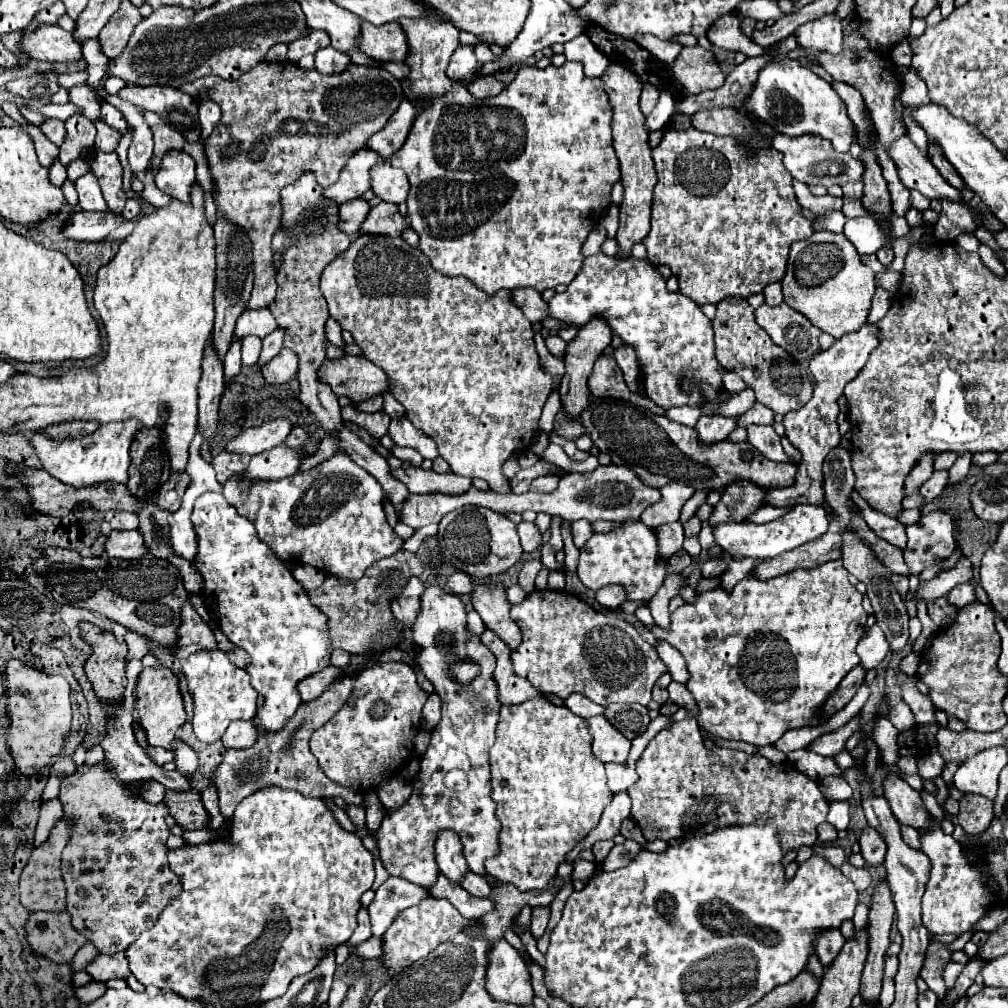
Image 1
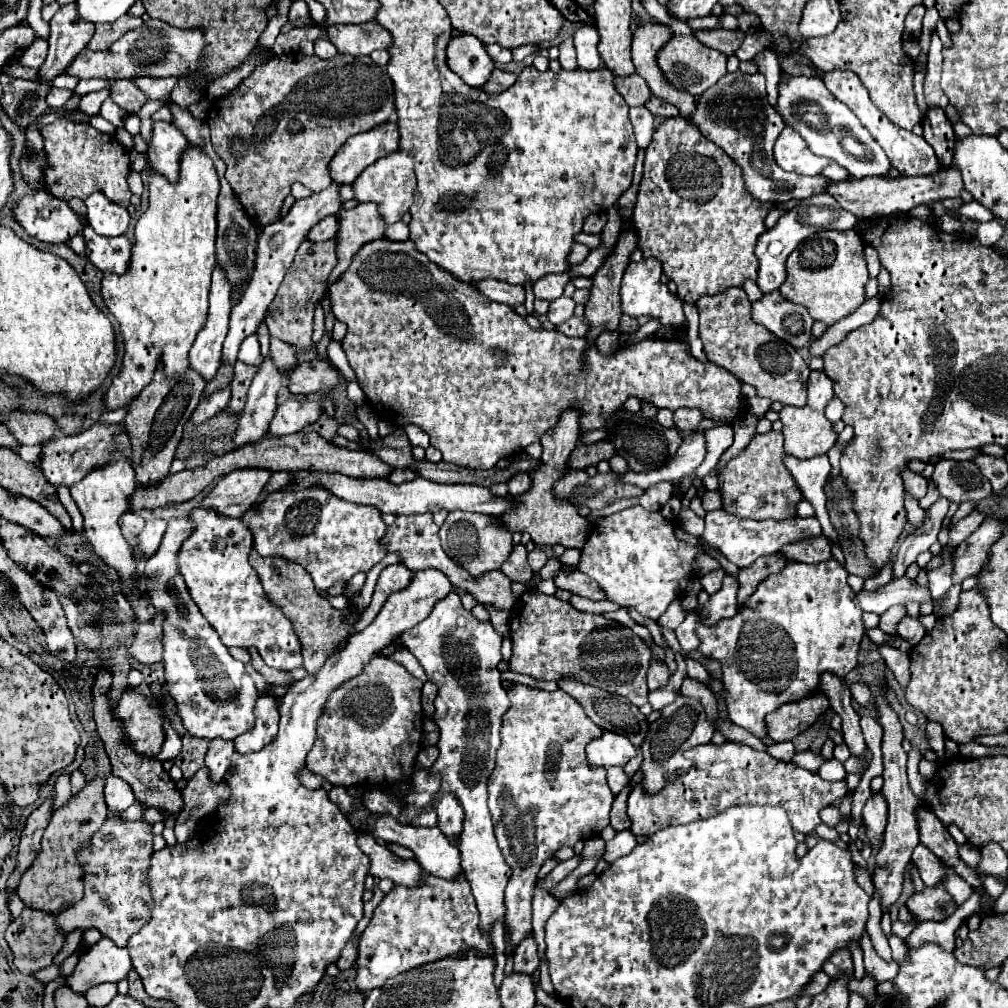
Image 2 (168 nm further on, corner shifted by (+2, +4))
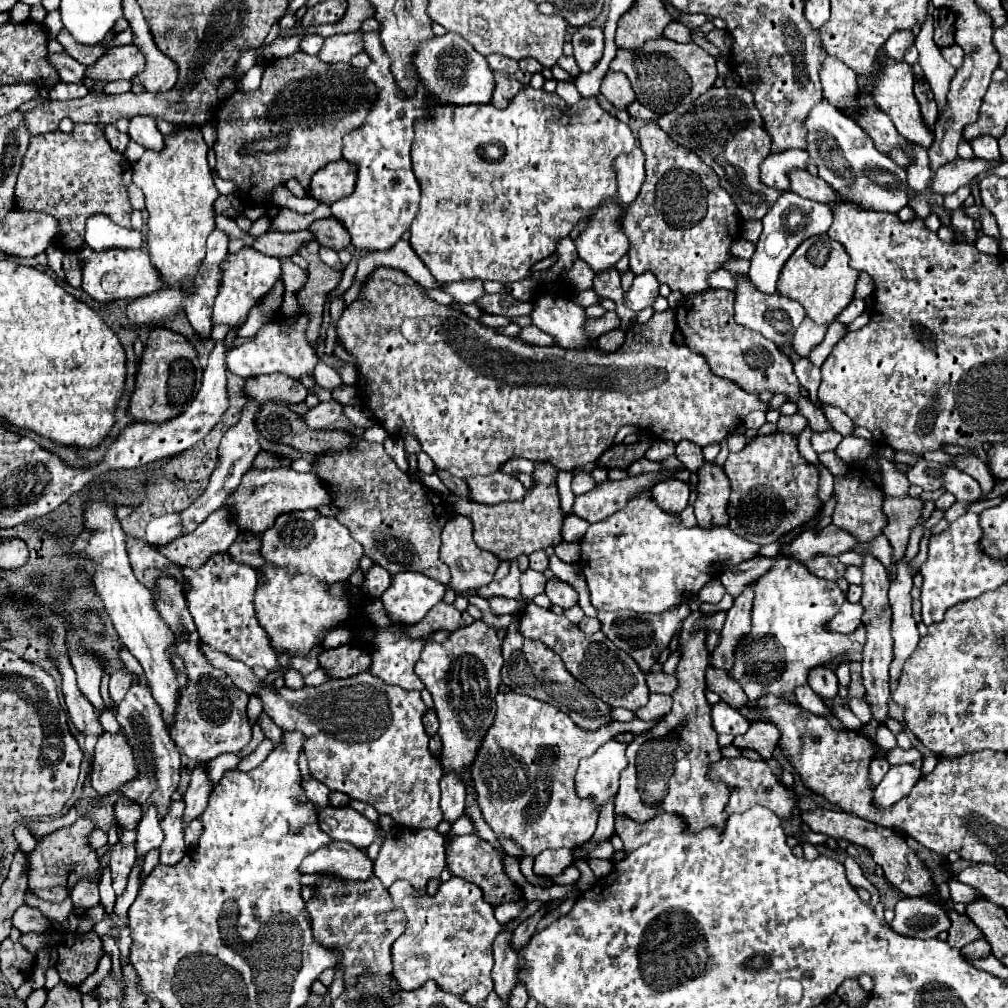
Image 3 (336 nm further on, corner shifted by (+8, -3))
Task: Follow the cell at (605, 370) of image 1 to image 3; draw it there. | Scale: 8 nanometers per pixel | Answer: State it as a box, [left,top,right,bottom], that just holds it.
[598,329,626,351]

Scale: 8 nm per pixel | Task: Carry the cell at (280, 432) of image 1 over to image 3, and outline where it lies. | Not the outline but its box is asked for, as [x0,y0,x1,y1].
[302,401,344,429]

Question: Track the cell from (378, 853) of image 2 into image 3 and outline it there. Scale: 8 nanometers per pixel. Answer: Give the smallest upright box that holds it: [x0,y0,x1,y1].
[298,841,372,881]

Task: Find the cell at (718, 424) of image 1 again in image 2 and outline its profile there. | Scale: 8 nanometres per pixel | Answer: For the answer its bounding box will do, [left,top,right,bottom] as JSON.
[622,430,706,490]

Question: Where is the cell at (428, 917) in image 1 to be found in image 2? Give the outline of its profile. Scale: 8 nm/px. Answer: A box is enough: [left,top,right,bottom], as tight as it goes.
[356,874,490,992]

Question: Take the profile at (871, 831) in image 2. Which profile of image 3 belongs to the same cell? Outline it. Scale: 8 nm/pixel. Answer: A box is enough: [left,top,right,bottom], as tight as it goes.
[874,765,922,809]

